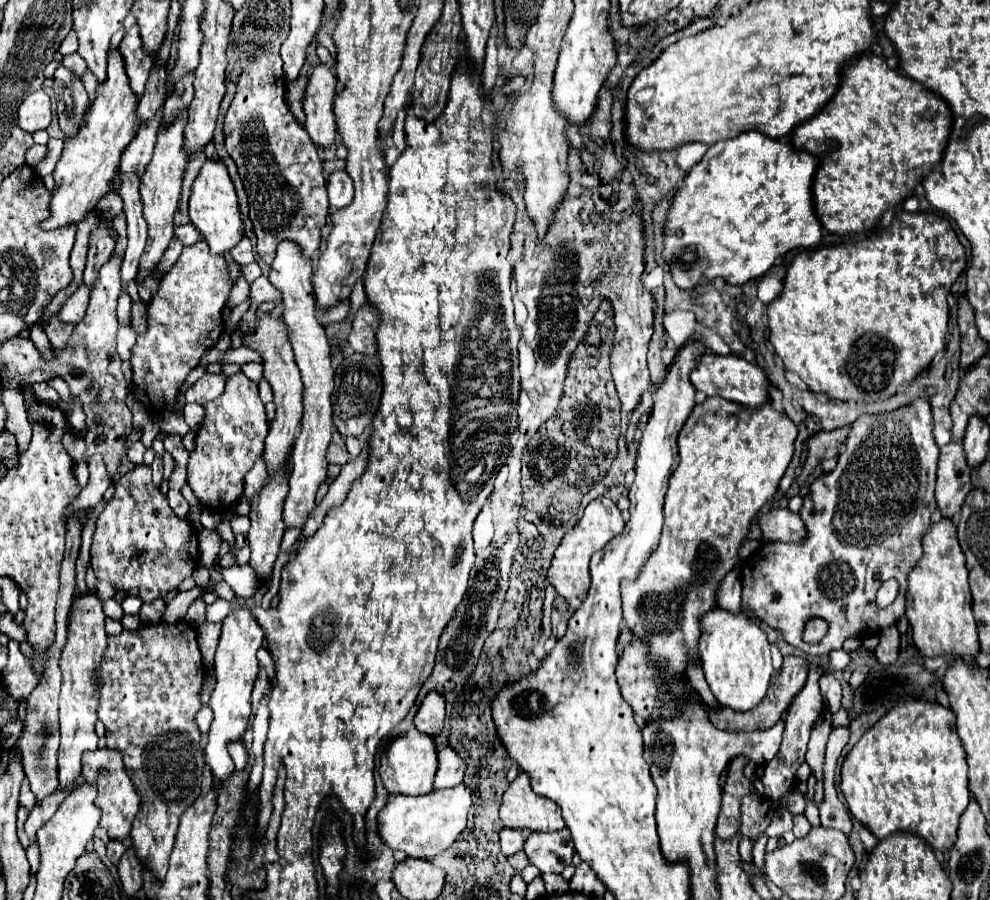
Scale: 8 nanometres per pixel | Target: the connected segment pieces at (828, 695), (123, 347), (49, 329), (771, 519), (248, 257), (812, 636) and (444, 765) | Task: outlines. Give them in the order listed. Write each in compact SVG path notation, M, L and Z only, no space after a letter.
M824 674L819 680L821 695L828 709L832 714L836 713L841 707L842 691L841 684L832 674Z
M119 327L117 332L117 351L124 361L130 361L132 347L134 347L134 329L132 327Z
M58 316L50 317L46 322L38 322L46 332L51 345L55 349L62 349L66 347L68 337L74 333L74 325L70 323L61 322Z
M772 509L768 513L758 515L756 521L764 541L804 541L804 523L796 513L788 509Z
M242 237L240 243L234 247L234 251L230 251L232 259L240 265L248 265L254 261L254 253L252 253L252 245L250 245L250 239L248 237Z
M814 619L808 623L808 641L820 641L826 635L824 619Z
M448 745L438 747L438 771L434 777L434 789L456 787L462 783L466 763Z

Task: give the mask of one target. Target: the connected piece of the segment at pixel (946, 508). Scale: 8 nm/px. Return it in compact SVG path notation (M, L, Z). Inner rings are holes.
M950 441L944 447L940 447L936 471L936 503L942 515L954 517L960 511L970 489L970 469L964 457L962 443Z

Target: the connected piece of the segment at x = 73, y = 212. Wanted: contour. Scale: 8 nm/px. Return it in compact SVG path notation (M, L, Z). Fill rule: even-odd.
M110 49L106 81L98 83L96 101L88 107L80 131L64 141L62 157L54 169L56 189L52 191L50 217L42 221L40 227L50 231L66 225L78 225L110 191L110 185L120 171L120 157L136 137L136 103L136 93L128 87L128 75L124 75L124 59L120 59L118 49Z

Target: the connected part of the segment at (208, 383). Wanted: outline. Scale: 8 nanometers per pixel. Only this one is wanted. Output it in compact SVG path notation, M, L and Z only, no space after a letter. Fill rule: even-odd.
M204 373L188 391L186 391L186 403L198 403L204 405L218 395L222 395L226 385L226 375L224 373Z

